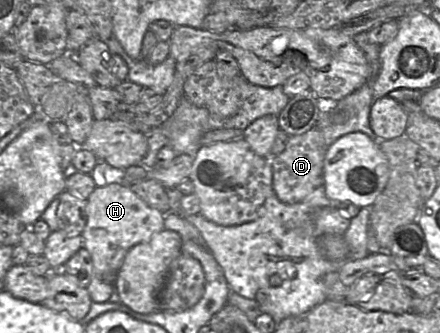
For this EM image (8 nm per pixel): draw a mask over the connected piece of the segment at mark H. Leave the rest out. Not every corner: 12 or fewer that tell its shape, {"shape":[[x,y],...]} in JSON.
{"shape":[[118,179],[86,200],[91,300],[109,301],[122,262],[165,214]]}

